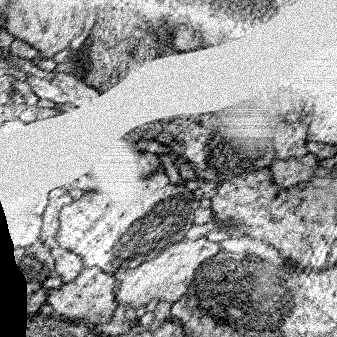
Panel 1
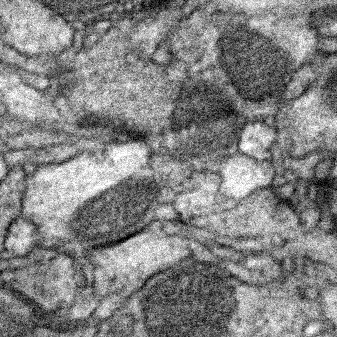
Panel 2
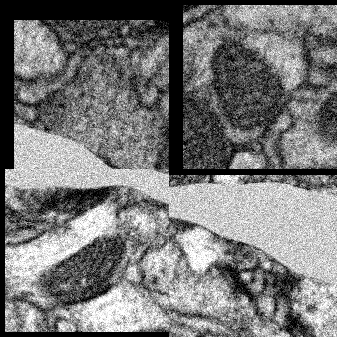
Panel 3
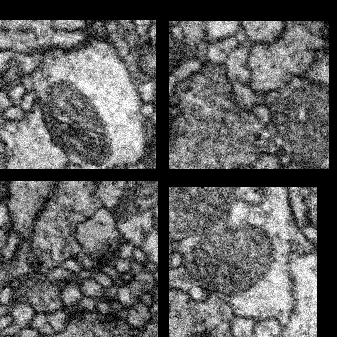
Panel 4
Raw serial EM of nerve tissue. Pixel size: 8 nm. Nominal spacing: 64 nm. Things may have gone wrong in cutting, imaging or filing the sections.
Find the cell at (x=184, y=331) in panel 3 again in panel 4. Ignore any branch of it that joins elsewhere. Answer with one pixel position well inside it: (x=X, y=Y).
(x=6, y=254)

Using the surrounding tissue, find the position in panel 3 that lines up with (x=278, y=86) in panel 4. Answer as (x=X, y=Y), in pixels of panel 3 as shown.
(x=54, y=37)

